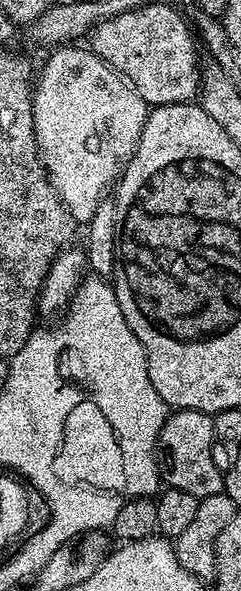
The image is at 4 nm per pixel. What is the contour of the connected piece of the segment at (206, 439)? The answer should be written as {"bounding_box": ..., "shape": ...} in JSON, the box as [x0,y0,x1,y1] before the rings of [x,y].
{"bounding_box":[157,408,225,498],"shape":[[[187,408],[171,411],[158,435],[157,453],[161,479],[169,487],[188,490],[188,494],[199,498],[225,491],[225,473],[214,463],[214,417],[211,413]]]}

